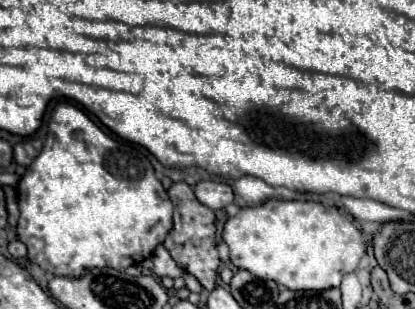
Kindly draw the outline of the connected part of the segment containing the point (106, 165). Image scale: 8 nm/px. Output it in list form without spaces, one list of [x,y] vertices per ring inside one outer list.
[[[60,103],[52,117],[50,117],[50,125],[48,125],[48,139],[46,139],[46,145],[42,149],[42,153],[36,157],[36,161],[32,163],[30,169],[26,169],[24,177],[20,179],[18,183],[18,193],[20,193],[20,221],[18,221],[18,237],[20,241],[28,247],[28,259],[32,263],[36,263],[38,267],[42,267],[44,271],[50,271],[52,275],[58,275],[58,277],[80,277],[82,271],[86,269],[94,269],[94,267],[112,267],[112,269],[126,269],[128,265],[134,265],[134,263],[140,263],[144,261],[146,257],[150,257],[154,253],[154,249],[166,239],[166,235],[170,233],[172,229],[172,211],[174,211],[174,205],[170,203],[170,197],[166,193],[166,189],[162,187],[162,183],[156,179],[154,175],[154,167],[150,165],[150,161],[146,159],[144,151],[134,145],[134,143],[126,143],[126,141],[118,141],[114,137],[108,137],[94,121],[88,119],[88,115],[84,111],[80,111],[78,107],[70,105],[70,103]]]

